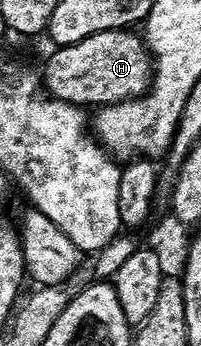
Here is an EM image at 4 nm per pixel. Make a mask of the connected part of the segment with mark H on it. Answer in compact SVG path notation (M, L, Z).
M116 27L66 47L58 46L57 52L43 67L43 87L54 99L74 103L82 109L105 107L108 103L121 103L145 94L153 78L153 60L144 38L136 30Z

